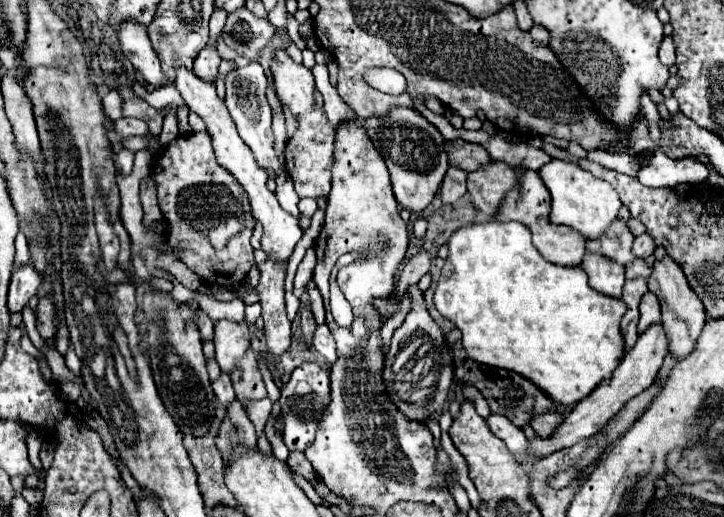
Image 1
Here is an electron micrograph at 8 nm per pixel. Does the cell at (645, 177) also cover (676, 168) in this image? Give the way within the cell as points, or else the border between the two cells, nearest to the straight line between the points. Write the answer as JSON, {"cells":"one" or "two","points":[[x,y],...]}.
{"cells":"one","points":[[662,171]]}

